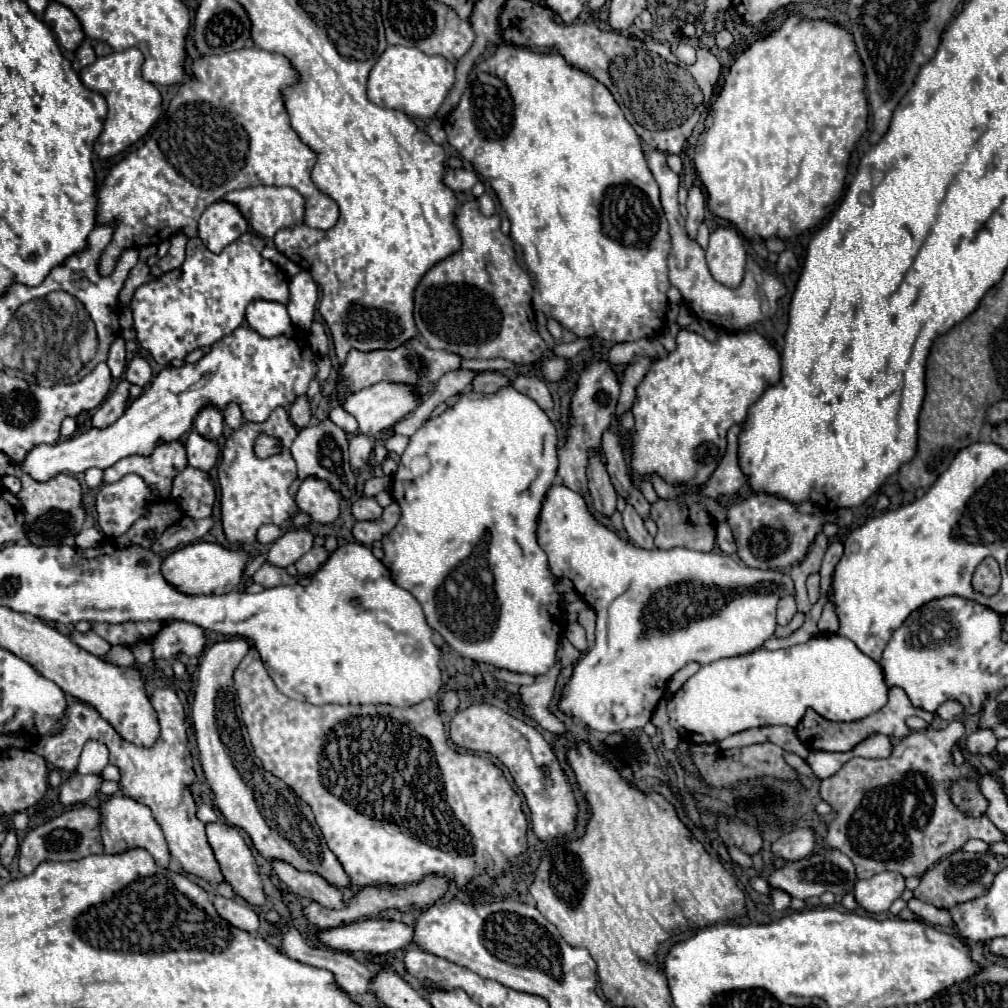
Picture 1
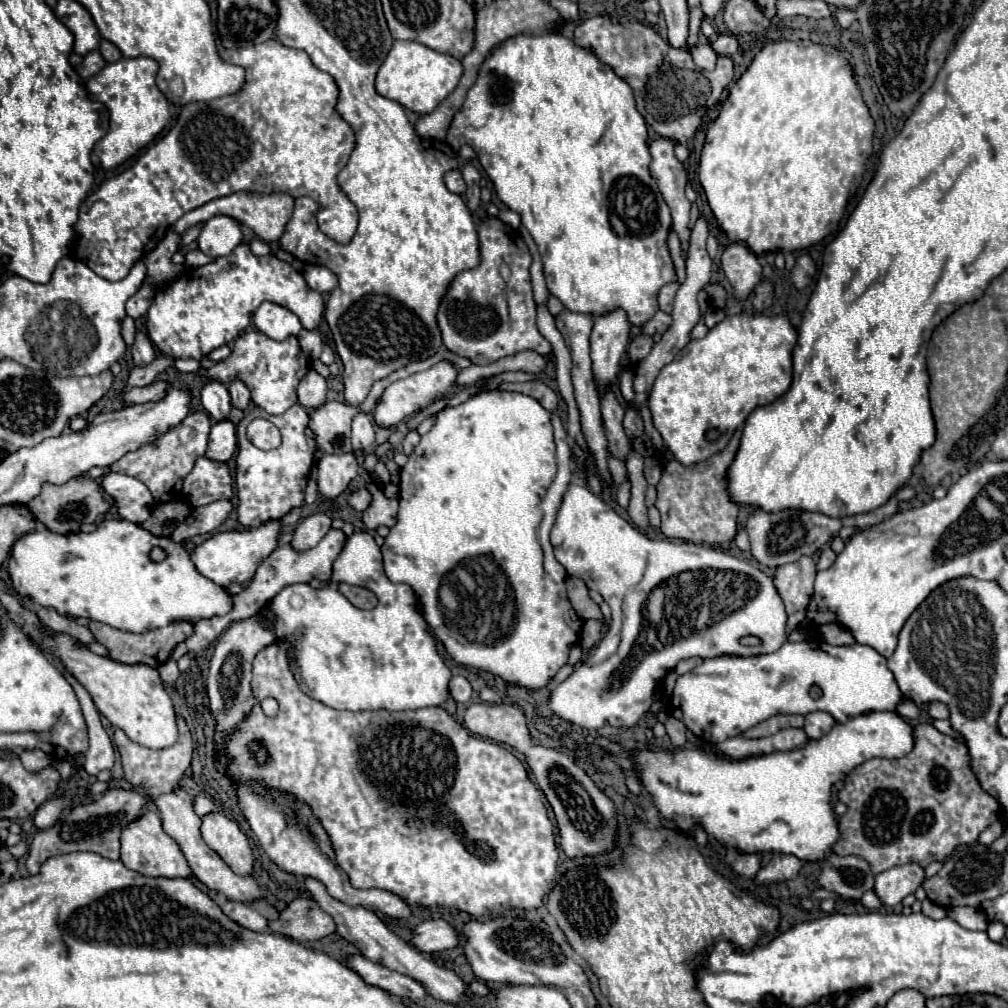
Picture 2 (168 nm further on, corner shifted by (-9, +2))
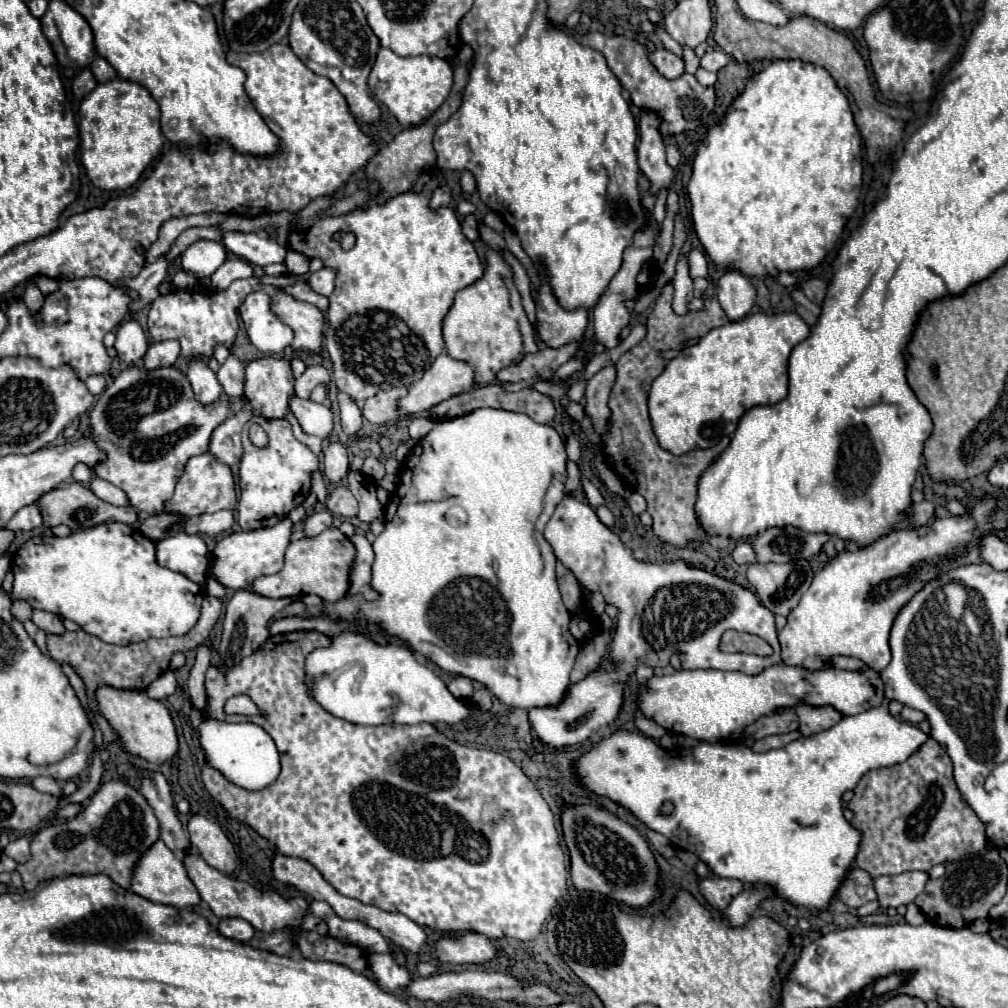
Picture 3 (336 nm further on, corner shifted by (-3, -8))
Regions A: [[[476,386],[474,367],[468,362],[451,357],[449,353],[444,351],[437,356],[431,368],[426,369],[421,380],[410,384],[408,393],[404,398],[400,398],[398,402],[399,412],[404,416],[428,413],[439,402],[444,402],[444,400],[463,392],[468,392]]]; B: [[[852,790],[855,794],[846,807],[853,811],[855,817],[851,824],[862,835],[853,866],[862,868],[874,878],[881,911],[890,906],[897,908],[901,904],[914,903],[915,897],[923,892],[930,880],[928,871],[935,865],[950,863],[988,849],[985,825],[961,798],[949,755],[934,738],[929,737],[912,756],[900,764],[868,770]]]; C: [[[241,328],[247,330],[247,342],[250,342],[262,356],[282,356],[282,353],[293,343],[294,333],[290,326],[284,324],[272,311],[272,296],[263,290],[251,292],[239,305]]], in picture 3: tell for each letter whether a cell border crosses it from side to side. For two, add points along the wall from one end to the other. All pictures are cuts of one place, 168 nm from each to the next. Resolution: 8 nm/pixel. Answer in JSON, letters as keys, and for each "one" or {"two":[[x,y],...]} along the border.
{"A":"one","B":{"two":[[927,872],[907,870],[895,874],[883,874],[874,878]]},"C":"one"}

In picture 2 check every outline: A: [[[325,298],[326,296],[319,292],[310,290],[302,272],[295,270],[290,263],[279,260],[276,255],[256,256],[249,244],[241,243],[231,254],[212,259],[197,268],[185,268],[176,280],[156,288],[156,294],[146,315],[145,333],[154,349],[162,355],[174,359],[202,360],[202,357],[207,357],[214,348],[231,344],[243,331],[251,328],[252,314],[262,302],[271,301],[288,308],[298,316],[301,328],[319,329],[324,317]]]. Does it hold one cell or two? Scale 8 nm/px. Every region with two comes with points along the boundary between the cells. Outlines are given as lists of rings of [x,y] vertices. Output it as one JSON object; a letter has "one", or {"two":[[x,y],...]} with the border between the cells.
{"A":"one"}

